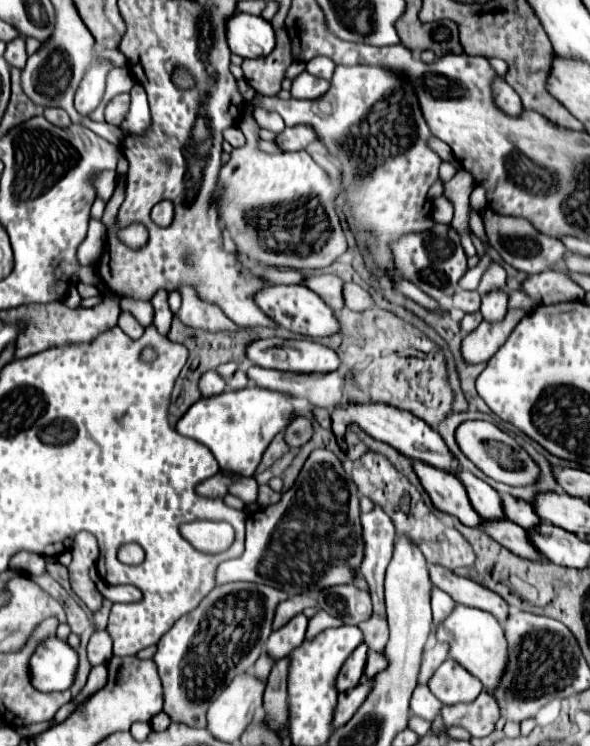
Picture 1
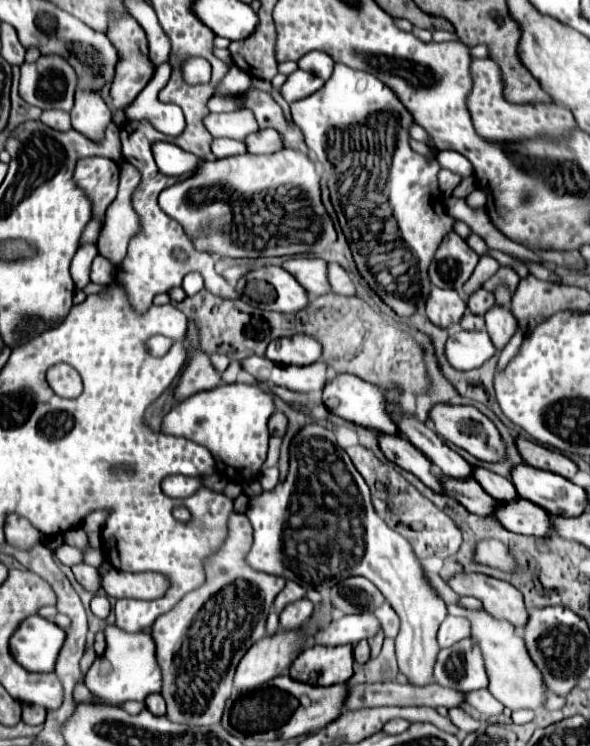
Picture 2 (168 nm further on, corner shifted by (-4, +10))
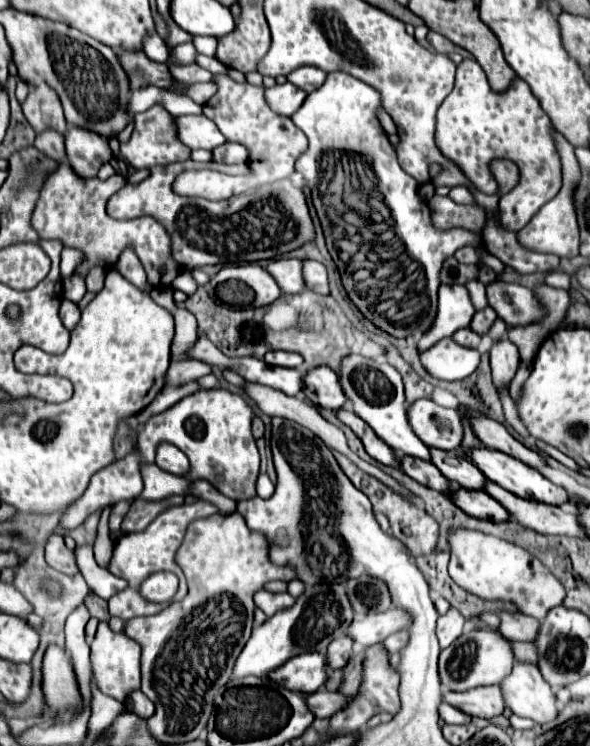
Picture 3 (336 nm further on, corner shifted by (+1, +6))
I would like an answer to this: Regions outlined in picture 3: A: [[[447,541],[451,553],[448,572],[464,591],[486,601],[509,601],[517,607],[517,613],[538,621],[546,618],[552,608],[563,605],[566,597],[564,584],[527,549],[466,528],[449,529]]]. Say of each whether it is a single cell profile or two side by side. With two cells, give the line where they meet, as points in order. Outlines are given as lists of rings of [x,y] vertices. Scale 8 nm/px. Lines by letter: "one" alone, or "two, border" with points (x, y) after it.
A: one

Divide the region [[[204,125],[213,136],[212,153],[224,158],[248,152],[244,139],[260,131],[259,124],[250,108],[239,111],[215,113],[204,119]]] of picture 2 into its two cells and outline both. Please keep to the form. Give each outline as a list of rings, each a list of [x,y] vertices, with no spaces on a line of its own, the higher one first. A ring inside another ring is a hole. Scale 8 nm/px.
[[[250,108],[239,111],[215,113],[204,119],[204,125],[213,138],[228,138],[231,140],[247,139],[248,136],[260,131],[259,124]]]
[[[214,138],[211,144],[212,153],[217,158],[224,158],[248,152],[246,144],[241,140],[231,140],[228,138]]]

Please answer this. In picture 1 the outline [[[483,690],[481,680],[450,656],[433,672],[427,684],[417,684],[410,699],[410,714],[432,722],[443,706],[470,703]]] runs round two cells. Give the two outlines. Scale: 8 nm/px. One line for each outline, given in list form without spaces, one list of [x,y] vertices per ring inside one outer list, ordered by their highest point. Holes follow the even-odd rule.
[[[451,656],[439,665],[426,685],[443,706],[470,703],[484,690],[481,680]]]
[[[417,684],[410,699],[410,714],[432,722],[442,709],[443,703],[432,695],[429,686]]]

